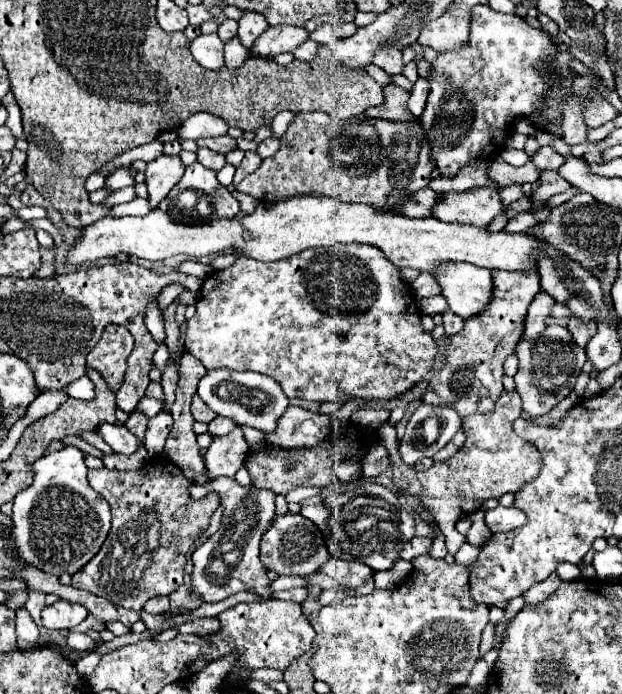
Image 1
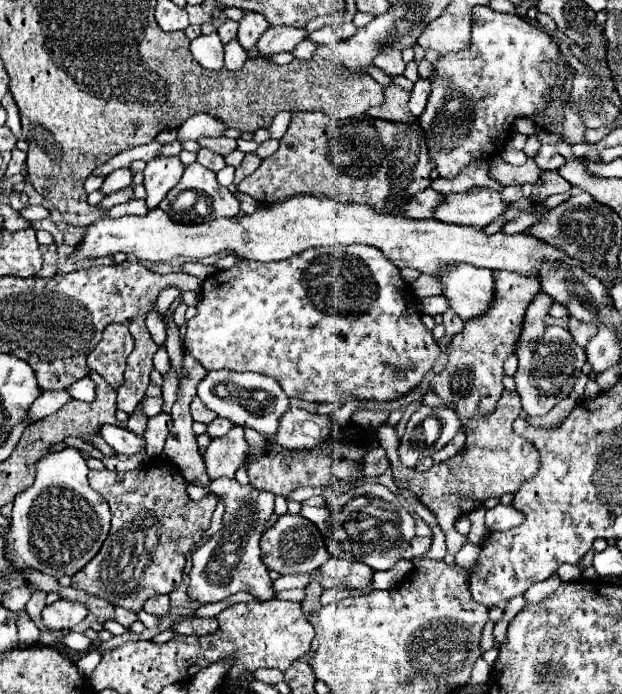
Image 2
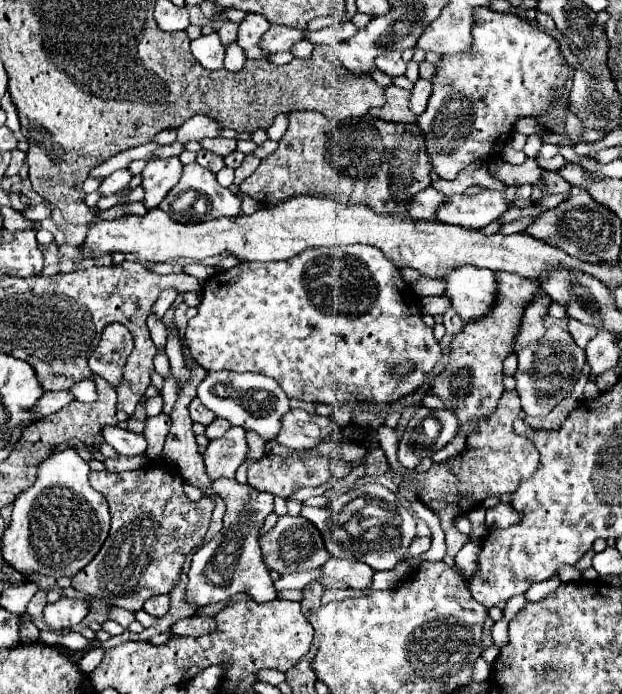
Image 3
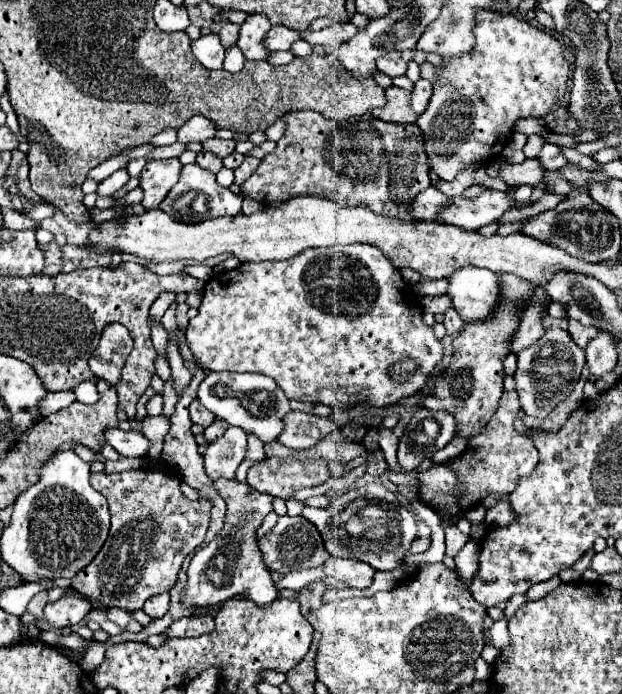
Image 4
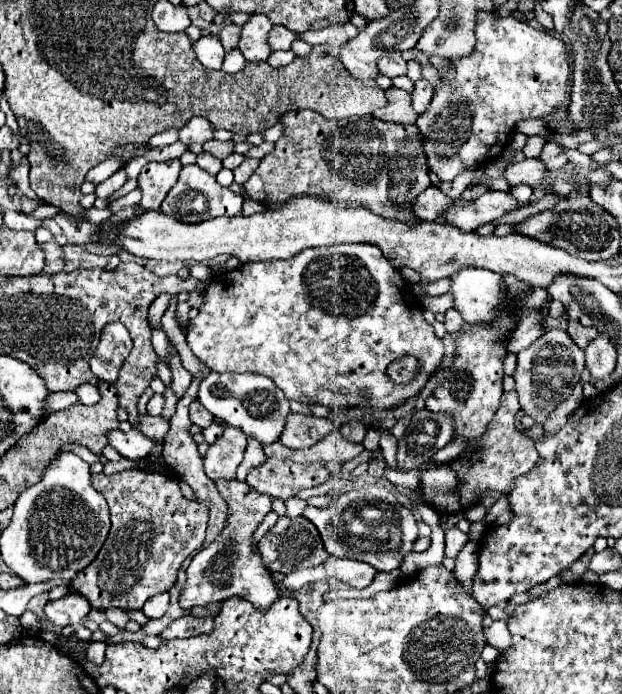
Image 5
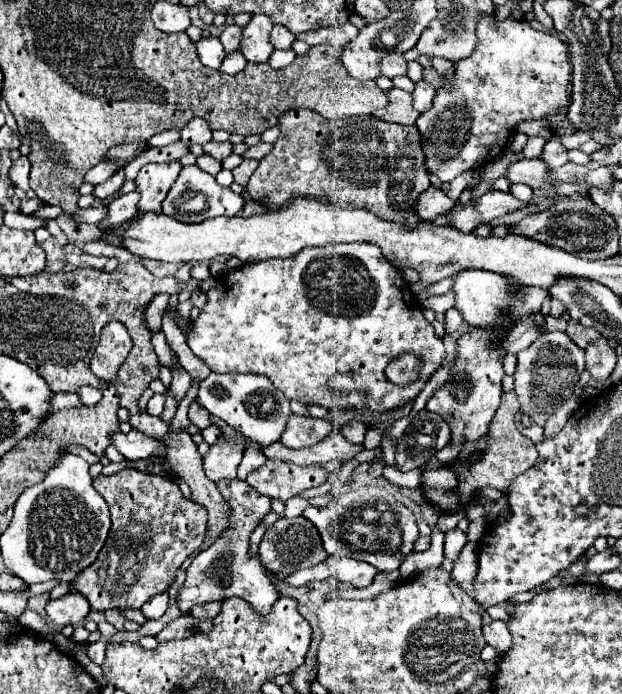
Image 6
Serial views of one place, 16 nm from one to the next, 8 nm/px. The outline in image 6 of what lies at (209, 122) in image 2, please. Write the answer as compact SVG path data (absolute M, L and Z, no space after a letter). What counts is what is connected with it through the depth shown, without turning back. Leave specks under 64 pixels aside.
M194 118L184 130L180 130L180 138L184 144L200 144L204 146L210 138L212 138L212 130L210 126L206 126L206 120L202 118Z

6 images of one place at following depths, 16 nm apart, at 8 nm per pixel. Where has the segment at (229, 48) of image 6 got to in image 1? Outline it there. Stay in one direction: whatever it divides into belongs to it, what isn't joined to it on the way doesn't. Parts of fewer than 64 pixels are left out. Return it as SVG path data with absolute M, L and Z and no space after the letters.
M226 18L226 20L220 24L220 28L218 28L218 36L220 36L220 40L222 40L222 42L232 40L232 38L236 36L236 28L238 28L238 22Z

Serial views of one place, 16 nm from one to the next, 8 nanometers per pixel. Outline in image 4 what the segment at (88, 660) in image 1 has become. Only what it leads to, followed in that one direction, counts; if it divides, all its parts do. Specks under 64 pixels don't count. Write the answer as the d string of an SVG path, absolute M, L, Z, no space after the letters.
M90 642L86 652L84 652L84 660L80 662L82 670L88 672L88 668L92 666L100 666L102 660L104 660L106 646L102 642Z

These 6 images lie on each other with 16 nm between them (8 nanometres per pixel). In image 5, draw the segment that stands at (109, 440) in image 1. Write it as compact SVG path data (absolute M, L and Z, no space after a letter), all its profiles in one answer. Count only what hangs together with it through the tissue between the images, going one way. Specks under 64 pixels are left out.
M116 430L112 432L110 444L124 456L124 458L132 458L132 460L142 460L148 458L152 454L152 450L156 448L156 442L150 440L148 436L144 436L138 430L130 430L128 434Z

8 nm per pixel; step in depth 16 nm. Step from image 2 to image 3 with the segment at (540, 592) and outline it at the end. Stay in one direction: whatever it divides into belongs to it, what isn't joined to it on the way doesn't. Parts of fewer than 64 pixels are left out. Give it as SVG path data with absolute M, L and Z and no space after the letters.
M552 576L552 578L546 580L546 582L534 584L534 586L526 592L526 598L528 598L528 602L536 602L536 600L540 600L542 596L552 594L558 586L560 586L560 578L558 578L558 576Z

